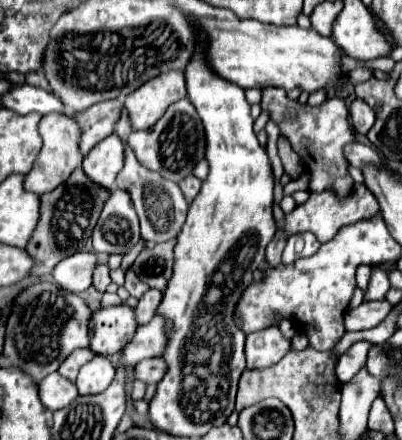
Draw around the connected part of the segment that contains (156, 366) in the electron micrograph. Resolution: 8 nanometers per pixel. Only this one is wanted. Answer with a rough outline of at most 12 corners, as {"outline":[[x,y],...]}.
{"outline":[[161,357],[145,359],[135,367],[135,379],[157,385],[165,375]]}

